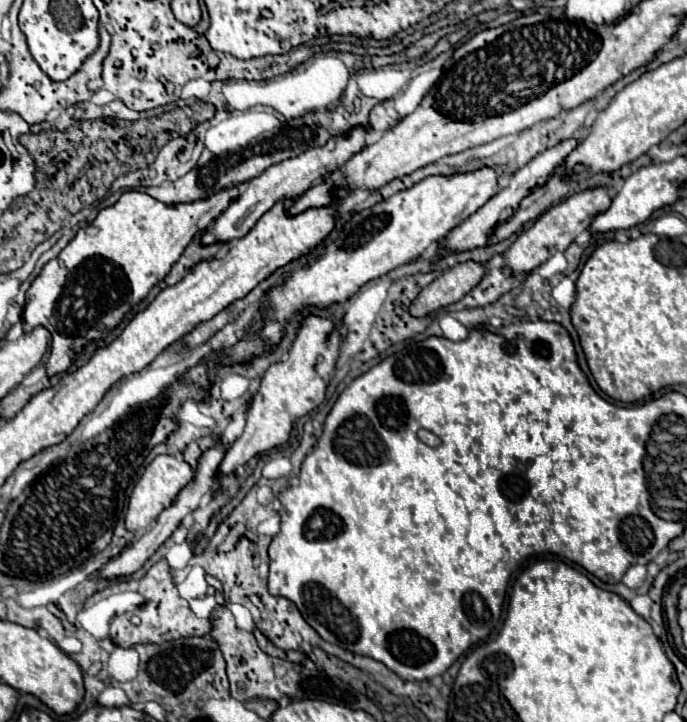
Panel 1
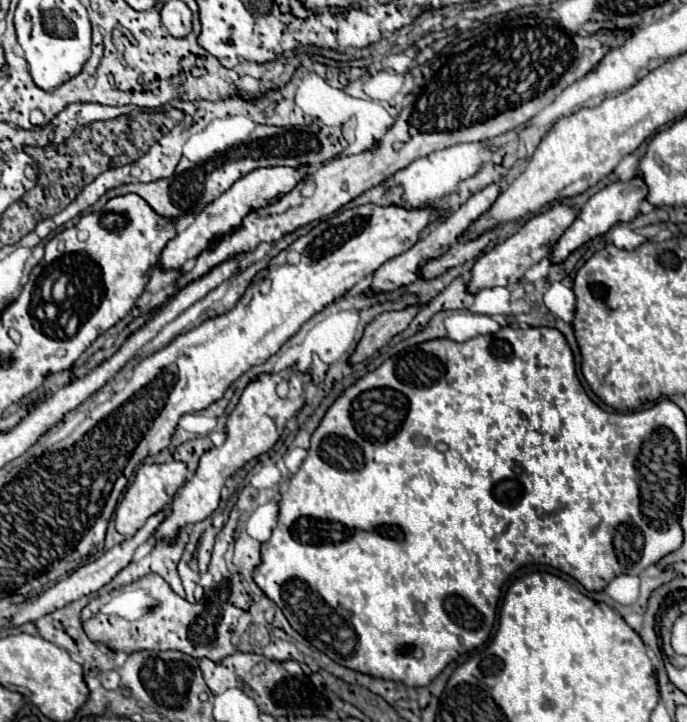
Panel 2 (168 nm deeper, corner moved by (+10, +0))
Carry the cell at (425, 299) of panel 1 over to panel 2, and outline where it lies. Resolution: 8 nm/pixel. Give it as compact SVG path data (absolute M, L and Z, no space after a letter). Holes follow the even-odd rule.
M409 305L403 311L385 311L381 313L373 323L365 327L363 339L357 345L357 351L351 355L351 363L359 363L367 357L371 357L377 349L387 345L395 335L405 331L413 317L419 313L421 305Z

